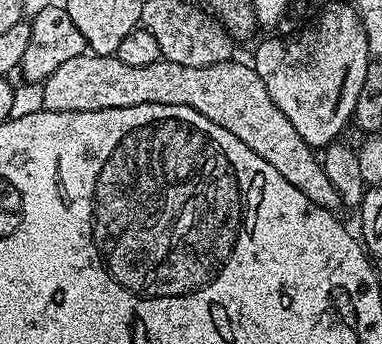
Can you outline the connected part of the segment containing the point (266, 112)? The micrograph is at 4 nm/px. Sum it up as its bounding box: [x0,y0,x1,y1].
[40,52,341,211]

